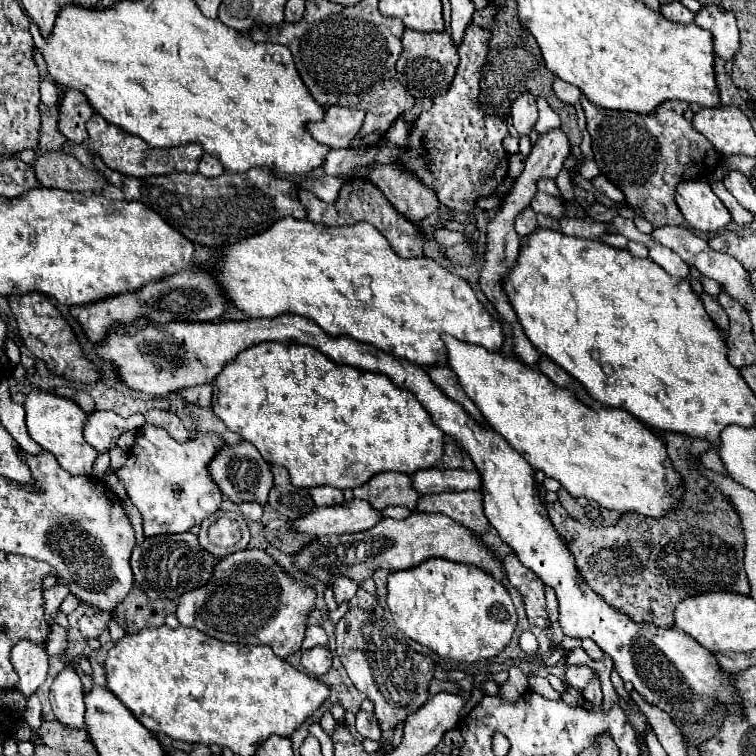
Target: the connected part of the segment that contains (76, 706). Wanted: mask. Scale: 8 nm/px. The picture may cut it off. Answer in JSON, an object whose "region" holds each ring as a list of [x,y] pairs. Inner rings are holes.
{"region":[[[67,666],[55,676],[51,684],[49,700],[53,706],[53,714],[61,724],[69,728],[85,726],[83,724],[83,712],[85,712],[83,686],[81,686],[81,678],[71,666]]]}

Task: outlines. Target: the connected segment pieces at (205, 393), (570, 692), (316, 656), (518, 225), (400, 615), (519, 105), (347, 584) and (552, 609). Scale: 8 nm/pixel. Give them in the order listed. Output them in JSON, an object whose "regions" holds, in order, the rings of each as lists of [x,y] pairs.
{"regions":[[[[201,384],[201,386],[191,386],[185,390],[175,392],[179,398],[183,398],[189,404],[209,408],[211,406],[211,396],[213,396],[213,384]]],[[[565,683],[565,691],[562,693],[561,699],[571,707],[582,706],[583,704],[583,698],[580,691],[567,683]]],[[[315,646],[315,648],[307,650],[307,652],[303,652],[301,664],[303,664],[303,668],[305,668],[305,672],[309,676],[321,678],[331,668],[331,652],[327,648],[323,648],[323,646]]],[[[525,208],[517,218],[515,218],[515,230],[519,236],[527,236],[537,228],[537,218],[533,208]]],[[[445,558],[425,560],[415,568],[391,572],[387,578],[387,606],[393,614],[397,628],[401,628],[405,636],[437,652],[443,658],[465,660],[465,662],[477,662],[499,654],[503,646],[511,640],[517,624],[513,602],[503,584],[495,582],[491,574],[483,572],[477,566],[457,564]]],[[[523,94],[513,102],[511,110],[511,120],[519,136],[529,136],[531,128],[537,122],[537,102],[531,94]]],[[[337,576],[333,580],[333,592],[335,592],[335,600],[343,602],[343,600],[351,600],[357,592],[359,584],[353,582],[353,578],[345,578],[345,576]]],[[[545,586],[545,600],[547,600],[547,614],[549,614],[549,622],[551,626],[557,622],[557,598],[555,598],[555,592],[553,588]]]]}

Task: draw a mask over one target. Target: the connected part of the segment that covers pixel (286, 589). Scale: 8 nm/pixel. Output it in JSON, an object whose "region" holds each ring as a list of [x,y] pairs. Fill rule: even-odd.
{"region":[[[247,548],[217,560],[213,578],[197,590],[185,592],[177,604],[177,618],[183,626],[197,628],[221,642],[265,644],[279,658],[287,660],[299,652],[307,618],[315,610],[317,592],[287,574],[265,550]]]}

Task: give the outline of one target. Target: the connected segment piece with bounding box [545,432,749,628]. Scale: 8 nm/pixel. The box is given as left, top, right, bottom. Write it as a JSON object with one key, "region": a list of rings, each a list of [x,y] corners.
{"region":[[[667,432],[667,454],[673,462],[673,468],[681,476],[681,500],[673,506],[673,510],[661,518],[649,518],[637,512],[627,512],[619,518],[615,526],[609,528],[595,528],[589,530],[589,526],[583,526],[581,522],[573,520],[565,508],[559,502],[545,502],[551,524],[563,538],[565,546],[575,558],[575,566],[579,574],[589,582],[589,586],[615,610],[627,614],[633,622],[645,622],[655,624],[661,628],[673,628],[675,618],[673,610],[675,606],[685,600],[689,594],[705,594],[705,592],[739,592],[749,594],[749,582],[747,574],[743,570],[743,528],[739,522],[737,512],[733,506],[723,498],[719,490],[715,490],[699,472],[695,472],[695,466],[689,466],[687,460],[689,454],[699,456],[703,450],[711,448],[709,440],[693,438],[687,434],[675,434]]]}

